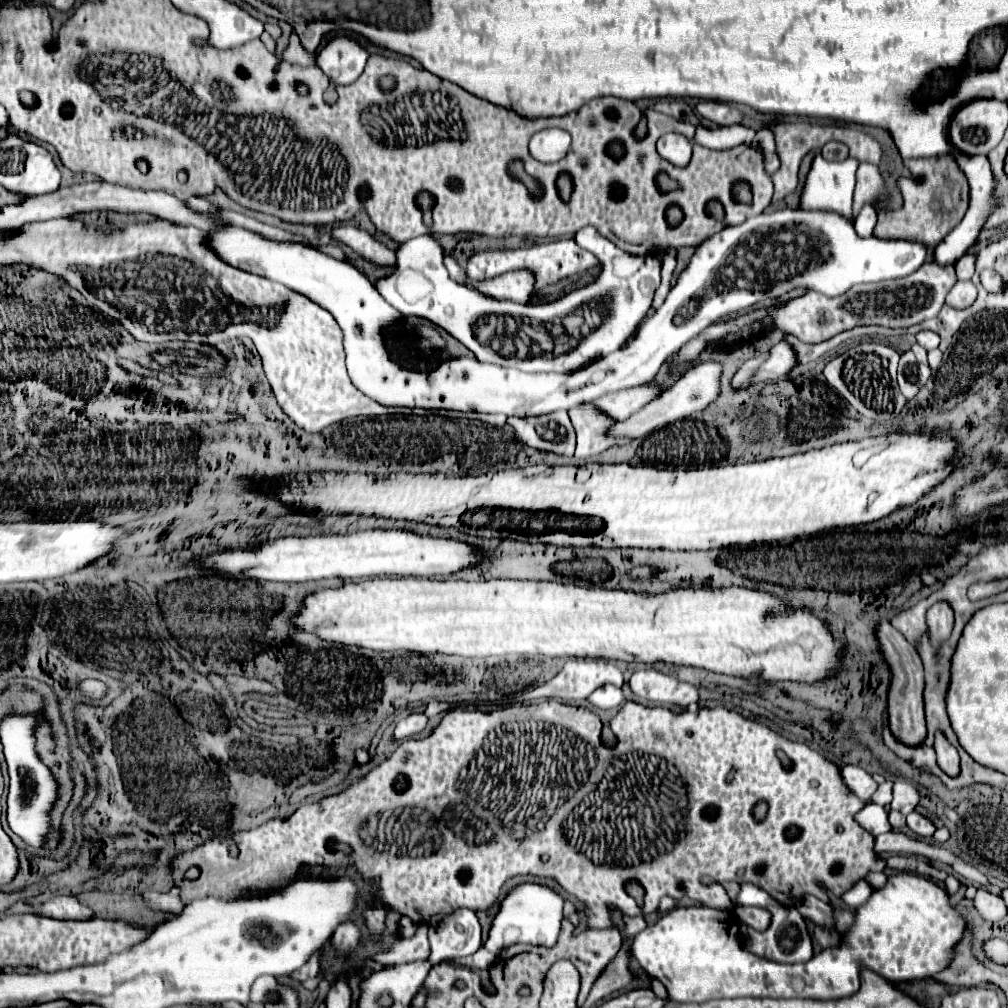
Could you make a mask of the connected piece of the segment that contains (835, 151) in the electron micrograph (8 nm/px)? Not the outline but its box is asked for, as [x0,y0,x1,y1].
[822,142,848,160]

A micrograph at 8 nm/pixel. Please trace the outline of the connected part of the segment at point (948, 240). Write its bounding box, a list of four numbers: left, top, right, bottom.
[934,156,998,266]

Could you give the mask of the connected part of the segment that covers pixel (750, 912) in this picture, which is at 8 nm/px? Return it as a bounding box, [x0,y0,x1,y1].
[734,906,770,930]

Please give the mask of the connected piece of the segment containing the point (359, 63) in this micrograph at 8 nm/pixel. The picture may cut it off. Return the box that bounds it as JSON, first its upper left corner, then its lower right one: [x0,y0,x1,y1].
[318,38,368,84]

